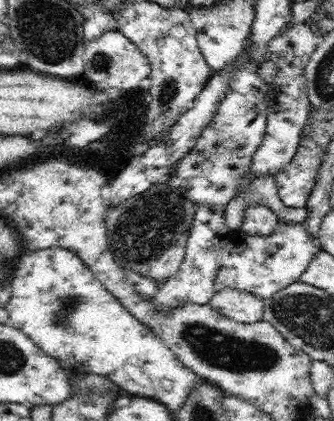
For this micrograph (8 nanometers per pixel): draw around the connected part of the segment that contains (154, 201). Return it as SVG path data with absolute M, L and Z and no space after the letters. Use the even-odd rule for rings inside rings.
M159 181L146 192L113 208L108 207L105 226L109 250L116 263L158 283L176 274L185 257L186 241L197 206L190 202L181 187L170 189L170 185L162 185Z

